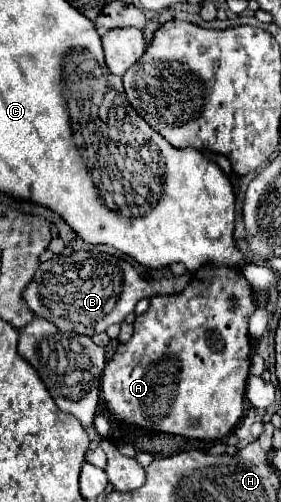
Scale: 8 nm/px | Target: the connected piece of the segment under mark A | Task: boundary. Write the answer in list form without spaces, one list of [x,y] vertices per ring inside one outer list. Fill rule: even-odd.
[[[204,265],[200,269],[196,269],[192,281],[188,283],[188,287],[180,293],[180,295],[154,295],[150,297],[150,307],[144,315],[136,317],[134,321],[134,335],[128,343],[118,345],[114,357],[106,363],[106,369],[102,373],[102,385],[100,391],[106,399],[108,409],[112,411],[116,423],[128,423],[128,425],[136,425],[136,427],[144,427],[144,429],[152,429],[152,431],[162,431],[162,433],[172,433],[172,435],[182,435],[188,439],[222,439],[226,437],[236,423],[240,421],[242,413],[244,413],[244,393],[246,393],[246,381],[250,375],[250,337],[248,337],[248,319],[250,315],[256,311],[254,305],[254,293],[252,293],[252,285],[246,281],[244,273],[240,269],[232,269],[228,265]],[[230,295],[244,295],[244,299],[238,301],[238,305],[234,307],[230,303]]]

